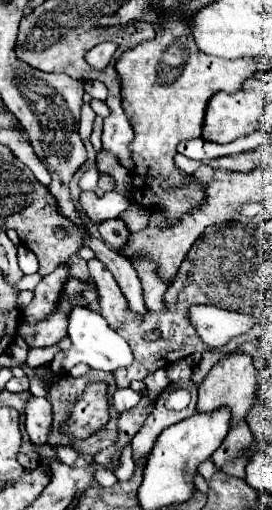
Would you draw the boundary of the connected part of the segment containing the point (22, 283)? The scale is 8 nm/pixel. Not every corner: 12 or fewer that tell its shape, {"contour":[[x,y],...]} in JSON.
{"contour":[[38,273],[24,275],[16,283],[18,291],[34,291],[40,283]]}

